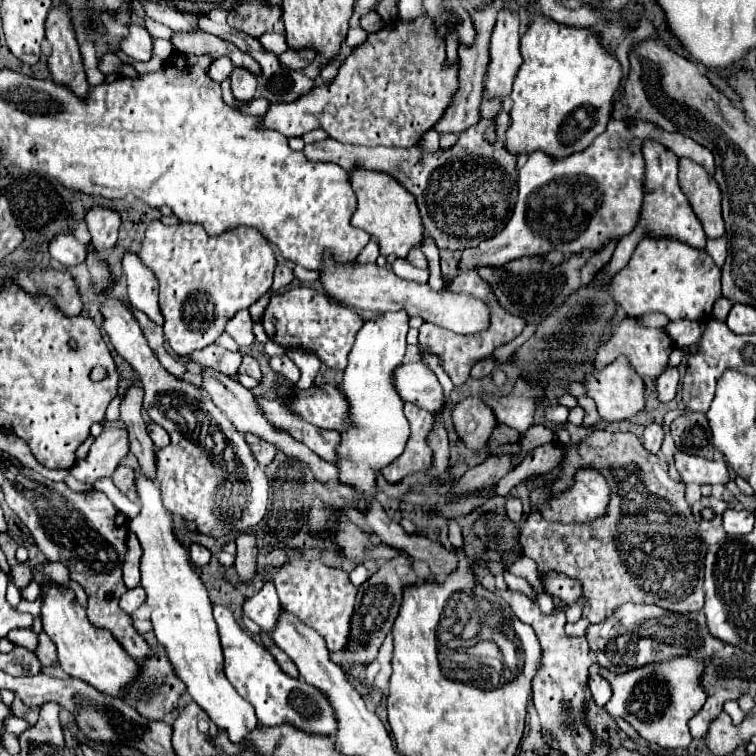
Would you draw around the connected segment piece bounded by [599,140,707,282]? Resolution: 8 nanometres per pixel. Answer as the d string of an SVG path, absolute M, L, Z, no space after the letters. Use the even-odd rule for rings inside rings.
M645 140L643 142L643 158L645 158L645 180L643 180L645 200L643 200L643 208L641 208L641 214L639 214L639 222L635 224L631 234L623 236L619 240L613 258L611 258L609 266L605 268L605 274L599 276L601 282L609 282L609 278L613 274L617 274L621 268L627 266L635 246L645 236L649 236L649 238L677 238L679 242L683 242L687 246L693 246L697 250L705 250L707 238L705 238L705 232L701 228L701 222L693 214L693 210L691 210L691 206L689 206L689 202L687 202L685 194L681 192L679 182L677 182L677 170L679 170L677 154L667 150L661 142Z

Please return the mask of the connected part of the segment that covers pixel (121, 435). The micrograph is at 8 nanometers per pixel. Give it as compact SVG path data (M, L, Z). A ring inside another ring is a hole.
M105 428L93 442L85 460L77 460L69 470L77 480L95 484L99 478L107 478L115 472L119 462L127 456L127 430L125 428Z

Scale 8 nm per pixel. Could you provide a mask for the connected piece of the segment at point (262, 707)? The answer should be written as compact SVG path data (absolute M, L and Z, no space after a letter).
M213 606L213 618L219 628L221 648L225 656L225 676L237 688L237 692L255 708L257 720L261 726L279 726L291 724L309 734L327 734L335 736L335 710L331 710L331 702L315 690L315 686L303 682L301 678L287 676L275 658L255 642L245 630L235 622L233 614L225 606Z

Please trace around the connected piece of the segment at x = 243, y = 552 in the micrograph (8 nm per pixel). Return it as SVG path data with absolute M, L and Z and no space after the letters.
M239 534L237 536L237 558L235 558L235 570L241 580L241 584L251 584L251 580L257 574L257 544L253 534Z

